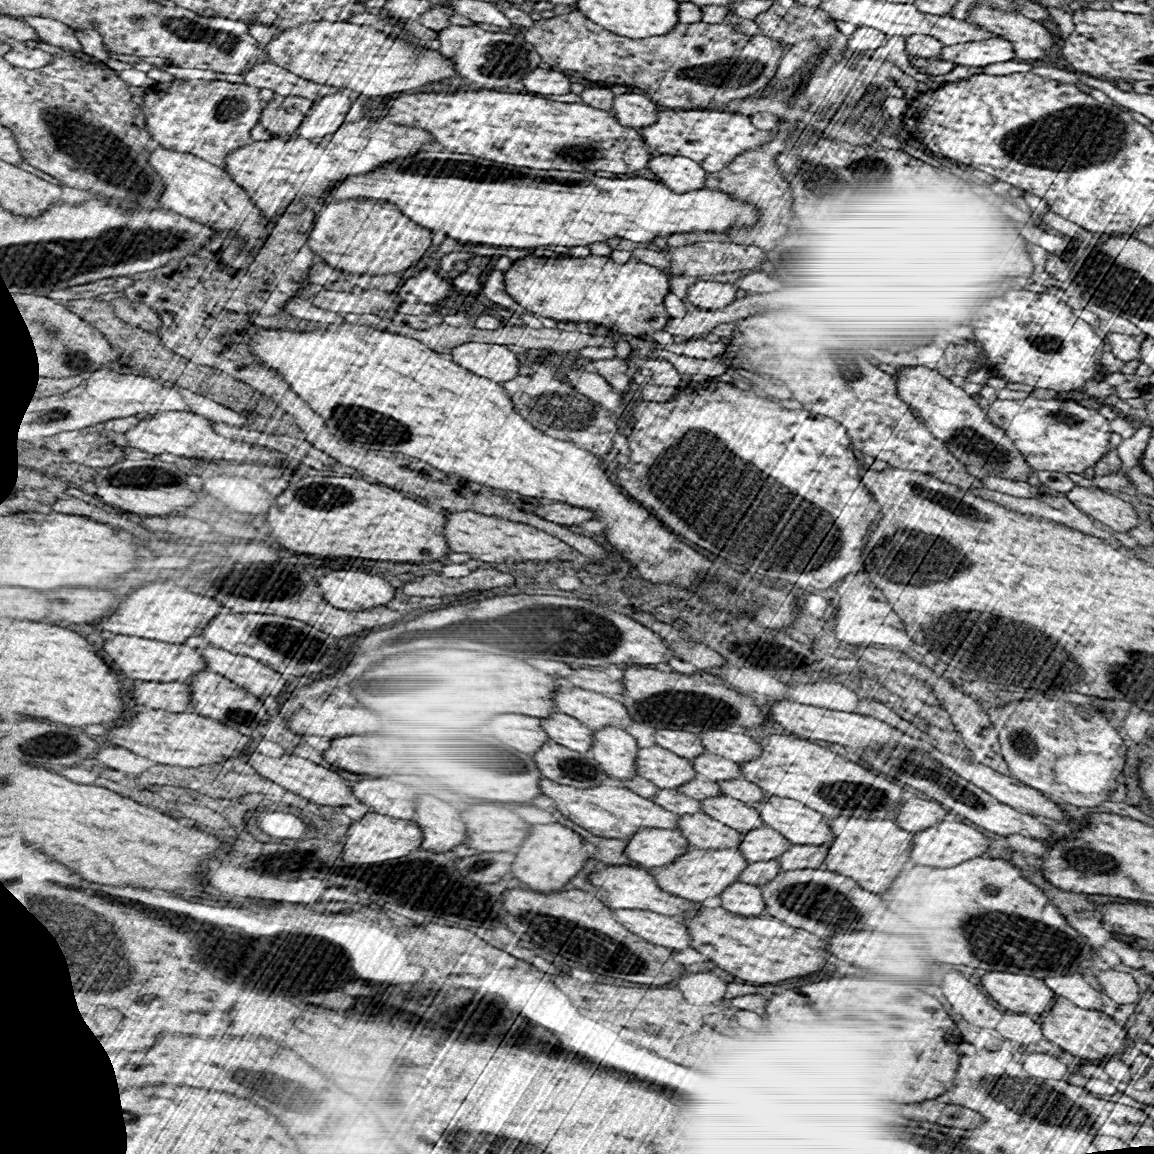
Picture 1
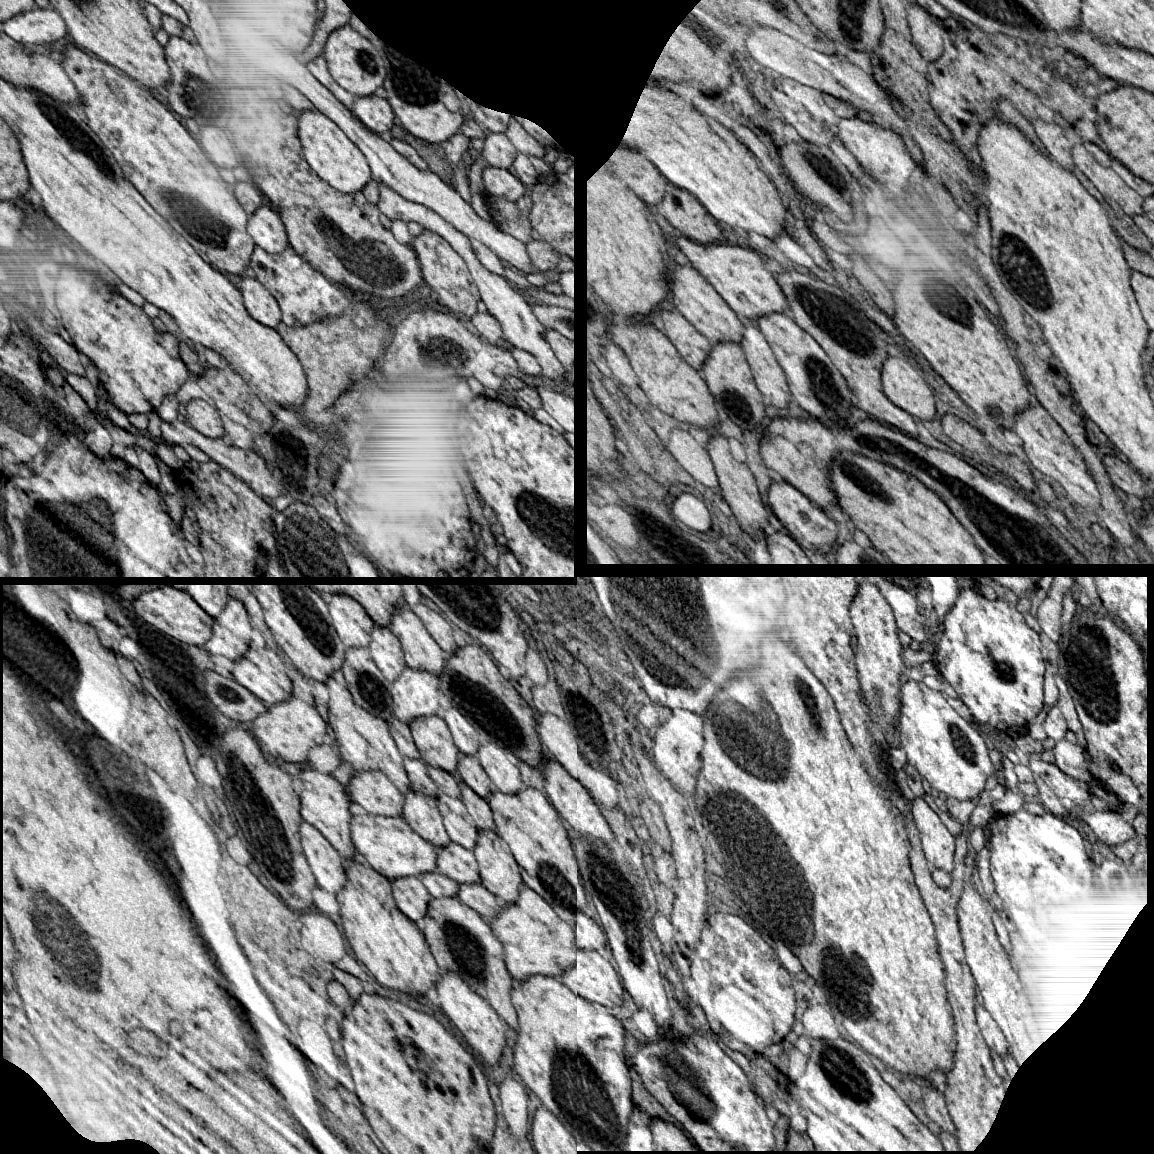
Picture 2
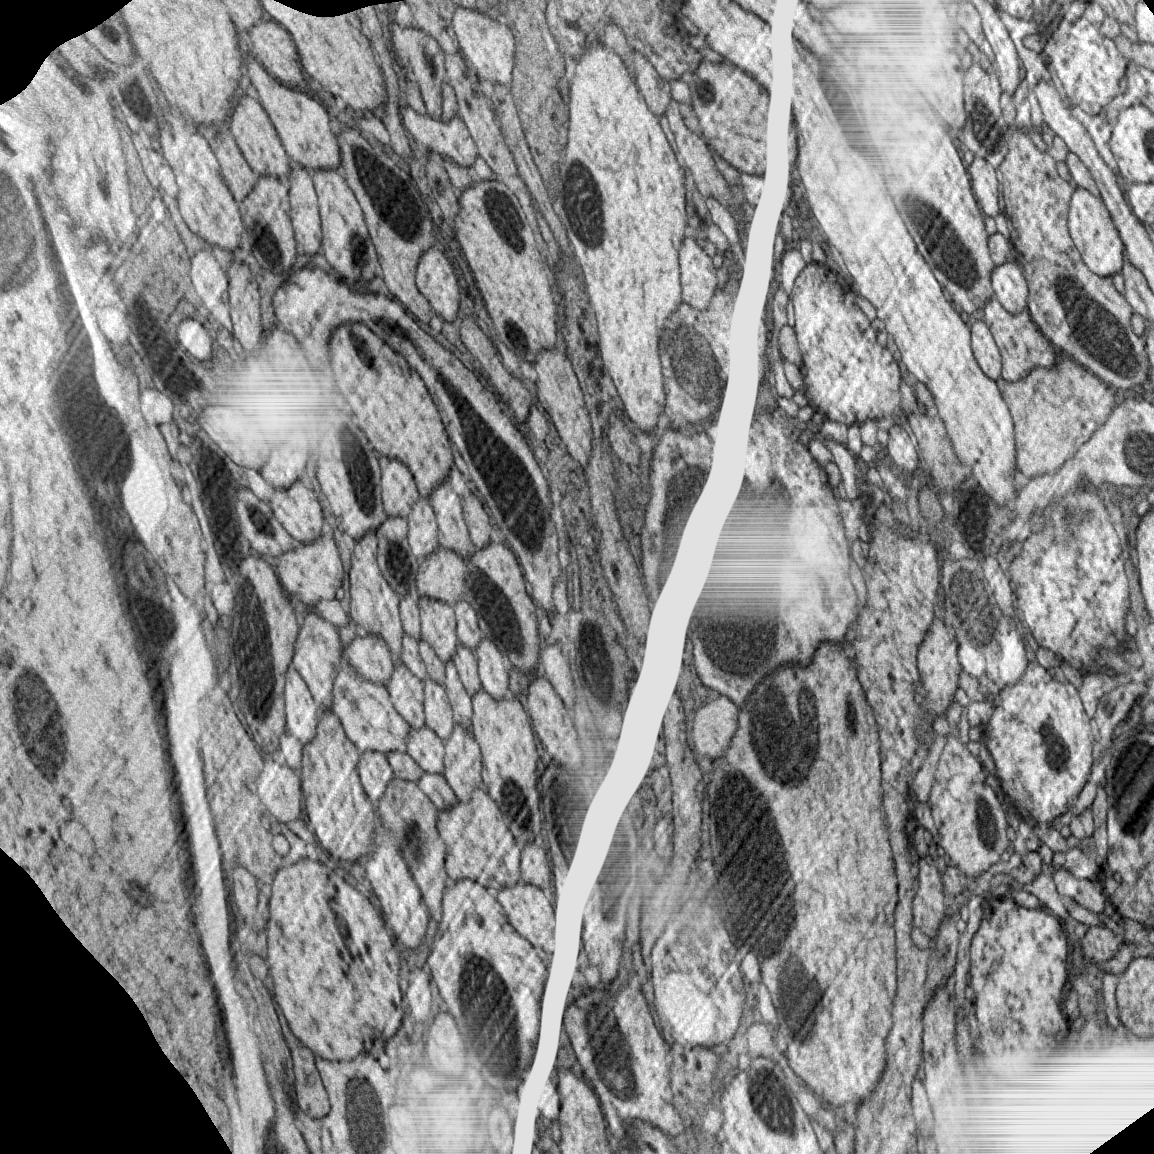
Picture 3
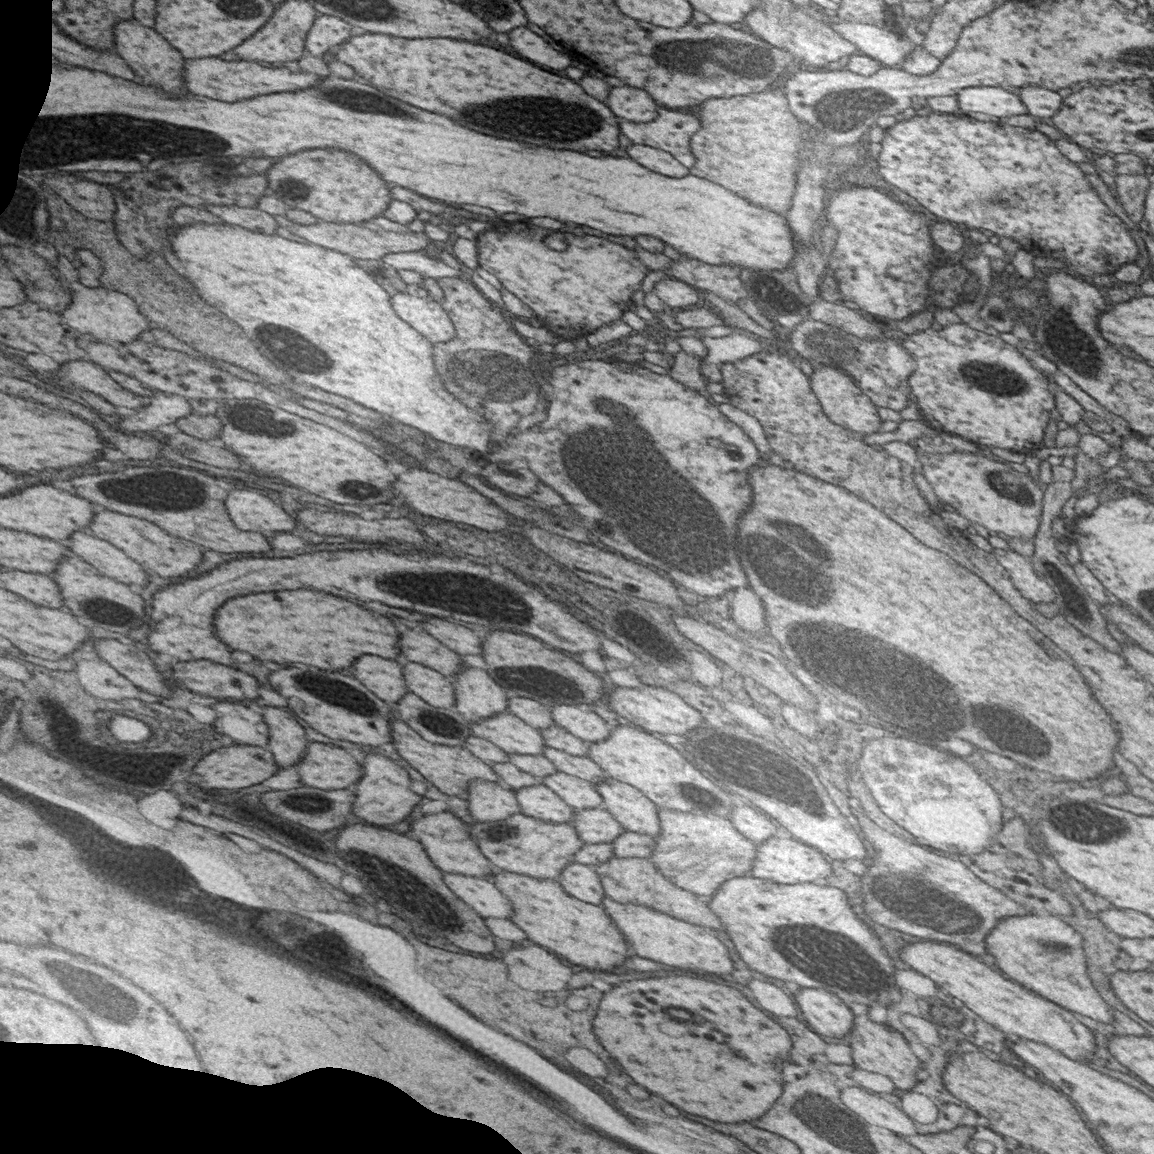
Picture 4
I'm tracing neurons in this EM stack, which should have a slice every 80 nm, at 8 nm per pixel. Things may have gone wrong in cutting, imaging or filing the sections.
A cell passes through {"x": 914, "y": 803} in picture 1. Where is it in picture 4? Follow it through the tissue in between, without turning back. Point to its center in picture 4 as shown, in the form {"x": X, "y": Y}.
{"x": 757, "y": 827}

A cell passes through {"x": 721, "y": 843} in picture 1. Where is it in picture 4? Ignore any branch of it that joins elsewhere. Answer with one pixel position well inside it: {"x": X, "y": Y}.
{"x": 536, "y": 802}

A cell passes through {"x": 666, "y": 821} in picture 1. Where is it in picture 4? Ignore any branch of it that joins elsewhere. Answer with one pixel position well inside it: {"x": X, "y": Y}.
{"x": 450, "y": 768}

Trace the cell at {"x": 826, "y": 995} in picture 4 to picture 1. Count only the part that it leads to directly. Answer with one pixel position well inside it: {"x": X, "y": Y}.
{"x": 1029, "y": 996}

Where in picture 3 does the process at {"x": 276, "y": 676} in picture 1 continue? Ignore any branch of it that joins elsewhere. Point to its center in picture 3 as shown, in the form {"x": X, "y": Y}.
{"x": 303, "y": 198}

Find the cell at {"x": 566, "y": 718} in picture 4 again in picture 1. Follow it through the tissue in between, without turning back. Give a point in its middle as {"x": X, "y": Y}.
{"x": 741, "y": 749}

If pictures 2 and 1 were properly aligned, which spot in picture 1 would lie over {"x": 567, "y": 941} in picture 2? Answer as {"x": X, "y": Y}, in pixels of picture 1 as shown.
{"x": 885, "y": 828}

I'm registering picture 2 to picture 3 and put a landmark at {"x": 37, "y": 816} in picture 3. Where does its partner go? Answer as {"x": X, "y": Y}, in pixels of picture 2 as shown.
{"x": 94, "y": 1034}

